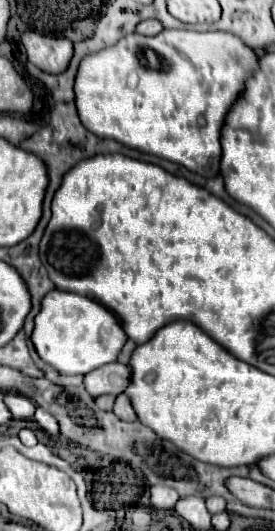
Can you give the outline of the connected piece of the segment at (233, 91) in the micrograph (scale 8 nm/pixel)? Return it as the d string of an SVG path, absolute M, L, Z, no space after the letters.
M164 29L154 37L130 33L116 45L86 55L74 79L74 103L82 125L98 137L114 139L130 149L158 155L162 159L184 165L204 177L218 175L220 163L220 127L222 119L242 89L242 79L254 71L258 63L256 53L244 45L236 35L214 31L196 33L180 29Z

